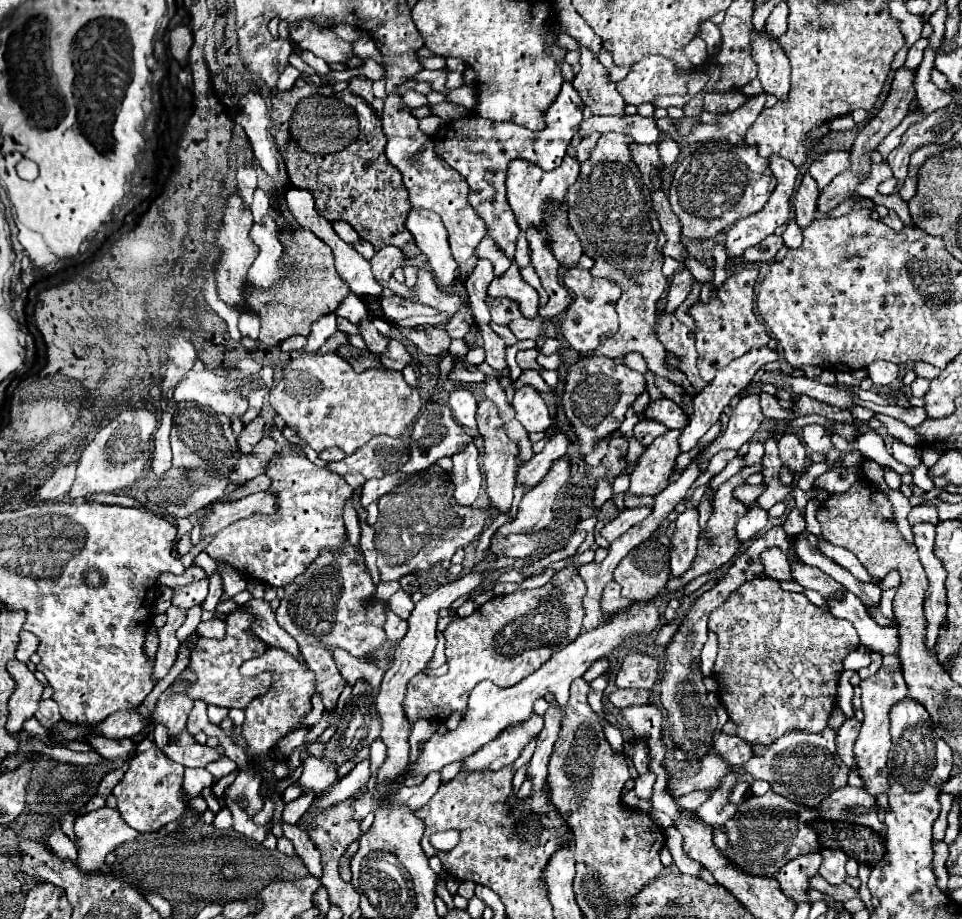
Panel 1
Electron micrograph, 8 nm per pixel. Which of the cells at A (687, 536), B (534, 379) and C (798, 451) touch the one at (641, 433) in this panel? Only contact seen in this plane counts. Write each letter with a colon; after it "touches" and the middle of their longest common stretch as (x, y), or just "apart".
A: apart
B: apart
C: apart

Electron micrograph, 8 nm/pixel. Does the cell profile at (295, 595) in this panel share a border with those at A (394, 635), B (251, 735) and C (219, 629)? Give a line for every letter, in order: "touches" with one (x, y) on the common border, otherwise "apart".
A: touches (384, 628)
B: touches (314, 676)
C: apart

